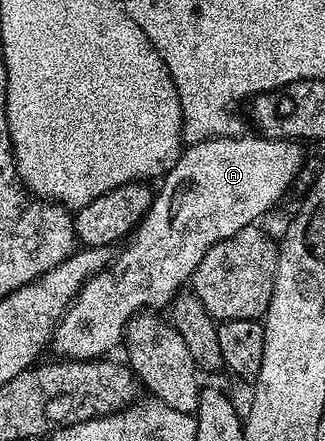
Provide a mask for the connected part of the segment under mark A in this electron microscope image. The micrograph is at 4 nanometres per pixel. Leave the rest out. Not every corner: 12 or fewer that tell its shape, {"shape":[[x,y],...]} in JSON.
{"shape":[[298,140],[183,149],[54,329],[98,360],[302,170]]}

